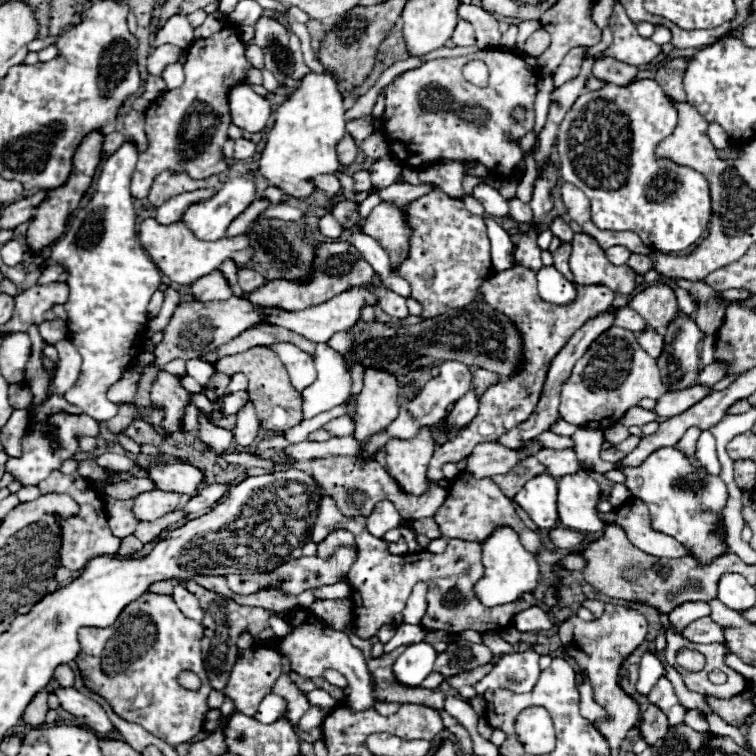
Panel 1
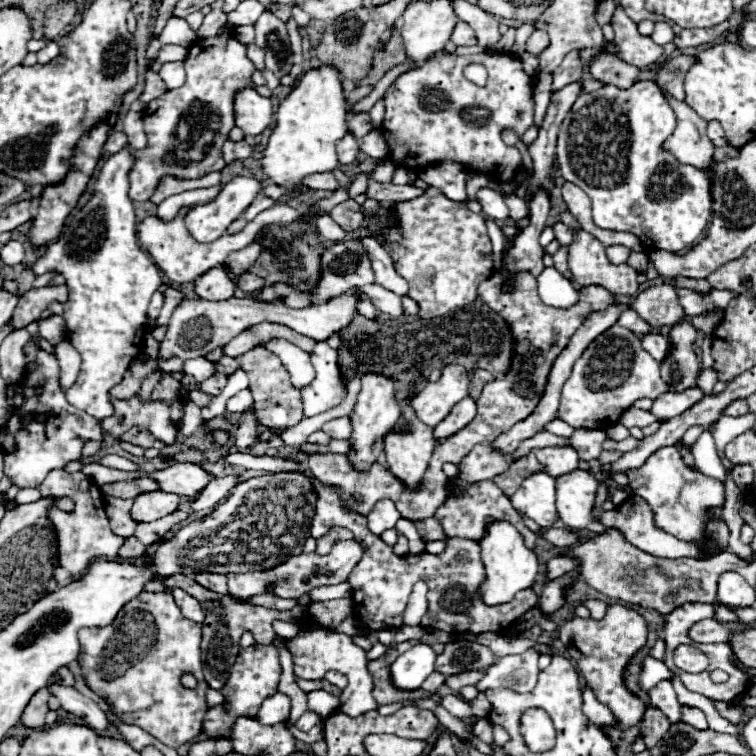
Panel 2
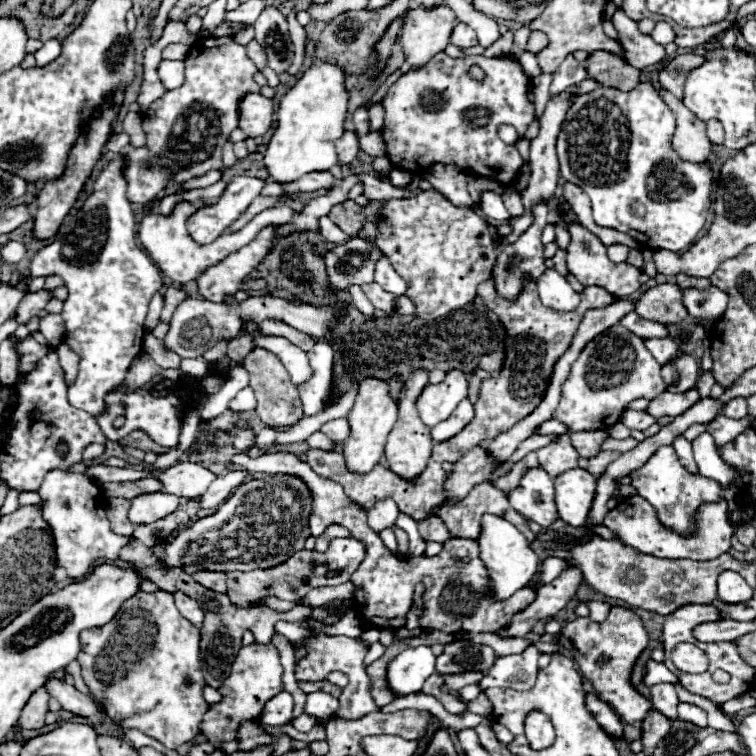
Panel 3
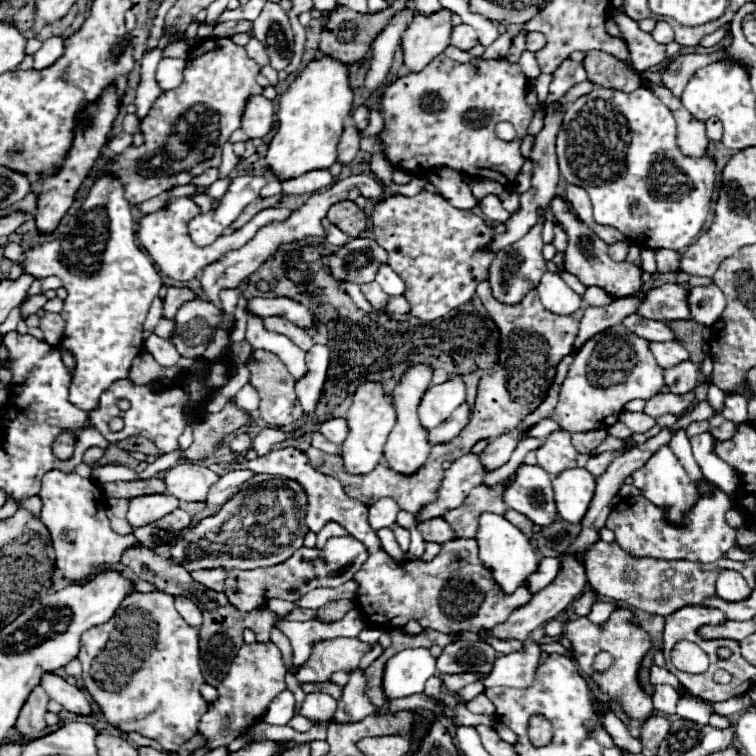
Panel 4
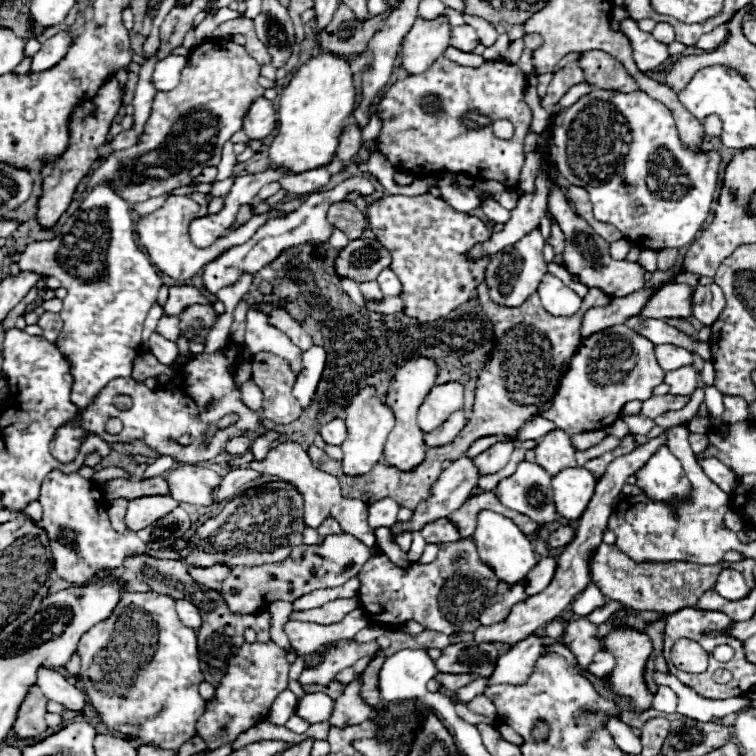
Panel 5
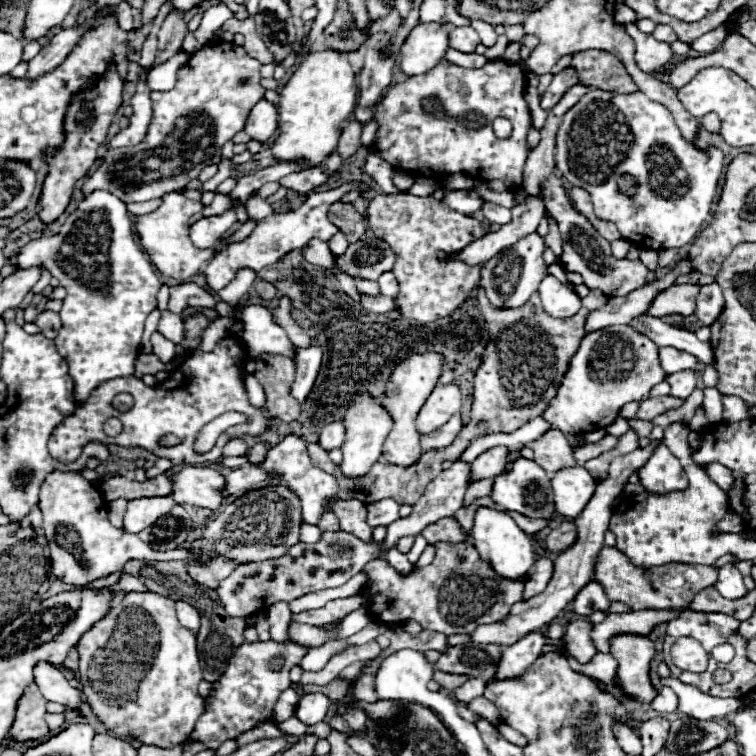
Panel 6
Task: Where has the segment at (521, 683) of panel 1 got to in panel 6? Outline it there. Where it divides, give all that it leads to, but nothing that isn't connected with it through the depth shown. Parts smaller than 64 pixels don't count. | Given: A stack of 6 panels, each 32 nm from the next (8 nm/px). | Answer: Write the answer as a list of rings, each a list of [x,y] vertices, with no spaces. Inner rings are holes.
[[[532,630],[532,634],[526,634],[520,638],[520,642],[514,642],[512,646],[504,648],[504,658],[500,660],[496,680],[504,678],[516,678],[520,676],[538,656],[542,656],[546,646],[546,634],[542,630]]]

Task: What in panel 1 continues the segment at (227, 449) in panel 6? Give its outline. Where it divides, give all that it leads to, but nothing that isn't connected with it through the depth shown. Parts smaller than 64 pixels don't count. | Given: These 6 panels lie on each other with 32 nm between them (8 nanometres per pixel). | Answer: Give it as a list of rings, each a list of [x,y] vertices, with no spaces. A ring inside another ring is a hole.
[[[250,402],[248,406],[244,406],[238,414],[236,414],[236,428],[234,428],[234,444],[236,446],[250,446],[256,436],[258,436],[258,416],[254,410],[254,404]]]

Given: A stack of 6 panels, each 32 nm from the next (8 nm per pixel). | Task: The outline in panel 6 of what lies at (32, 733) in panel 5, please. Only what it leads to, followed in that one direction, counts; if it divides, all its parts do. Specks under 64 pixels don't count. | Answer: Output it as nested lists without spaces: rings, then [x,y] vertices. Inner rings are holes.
[[[32,684],[24,690],[24,698],[16,704],[16,722],[12,722],[10,738],[16,742],[32,742],[40,740],[50,732],[48,724],[44,722],[46,714],[46,700],[40,694],[38,686]]]

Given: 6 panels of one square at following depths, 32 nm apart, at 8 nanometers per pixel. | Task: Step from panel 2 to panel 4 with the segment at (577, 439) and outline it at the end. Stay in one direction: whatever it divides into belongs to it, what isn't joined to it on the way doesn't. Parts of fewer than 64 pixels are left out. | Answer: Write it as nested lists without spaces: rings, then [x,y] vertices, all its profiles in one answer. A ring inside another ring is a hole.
[[[590,430],[590,432],[576,432],[572,434],[572,444],[578,452],[594,450],[604,438],[608,436],[606,430]]]

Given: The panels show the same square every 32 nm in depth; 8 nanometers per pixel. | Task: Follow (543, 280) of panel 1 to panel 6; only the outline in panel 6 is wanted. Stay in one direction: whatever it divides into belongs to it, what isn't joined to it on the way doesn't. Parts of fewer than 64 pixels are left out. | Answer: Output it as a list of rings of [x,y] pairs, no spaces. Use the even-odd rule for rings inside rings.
[[[550,274],[544,278],[544,282],[540,282],[538,294],[544,310],[554,318],[570,318],[580,310],[580,298]]]

